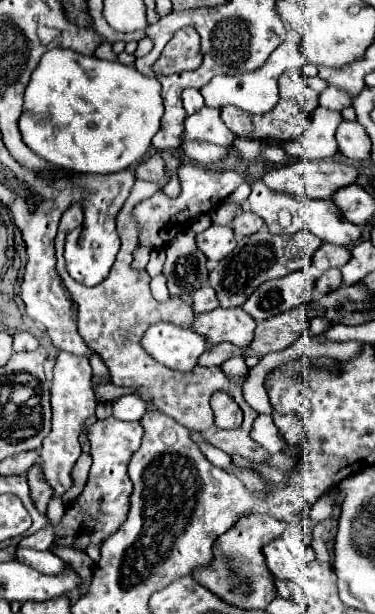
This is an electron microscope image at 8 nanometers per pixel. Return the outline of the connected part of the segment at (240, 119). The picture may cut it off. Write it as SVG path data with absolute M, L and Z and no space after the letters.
M283 72L279 76L279 102L273 110L265 112L265 114L249 114L243 112L241 108L235 106L223 106L221 108L221 120L225 122L225 126L237 136L237 138L253 138L253 140L275 140L275 142L287 142L293 140L297 136L301 136L307 128L309 128L309 114L305 114L301 110L305 96L301 92L301 88L297 88L297 84L289 78L289 72Z

